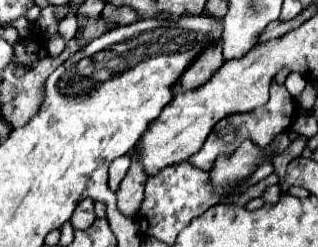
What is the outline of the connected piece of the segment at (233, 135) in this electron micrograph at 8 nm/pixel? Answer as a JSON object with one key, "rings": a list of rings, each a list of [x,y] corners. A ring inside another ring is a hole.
{"rings":[[[272,81],[268,103],[264,103],[264,105],[260,105],[260,107],[248,111],[248,113],[234,113],[234,115],[228,115],[228,117],[220,119],[220,121],[214,125],[212,133],[208,135],[204,147],[202,147],[196,155],[192,155],[192,159],[188,159],[188,163],[190,163],[192,167],[210,171],[220,155],[232,155],[232,153],[240,147],[240,143],[246,141],[246,139],[252,141],[256,147],[266,147],[268,143],[274,141],[276,135],[284,133],[284,131],[292,125],[294,113],[296,113],[296,101],[294,101],[294,97],[286,91],[284,85],[278,85],[276,81]]]}

